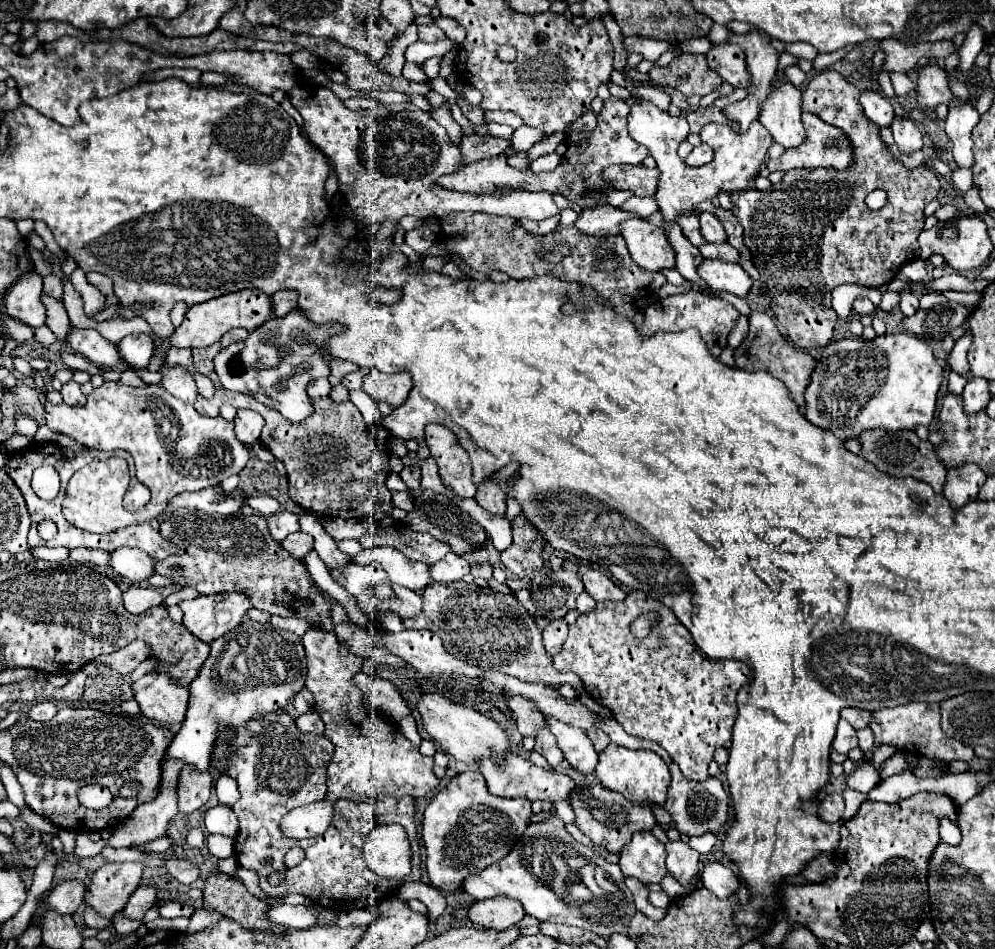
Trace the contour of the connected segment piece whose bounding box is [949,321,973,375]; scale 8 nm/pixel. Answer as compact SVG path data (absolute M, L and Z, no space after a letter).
M965 321L963 327L965 327L965 335L955 341L953 351L949 353L949 365L951 365L951 369L955 369L957 373L967 375L967 351L969 351L969 347L973 345L973 333L971 333L971 327L969 327L967 321Z

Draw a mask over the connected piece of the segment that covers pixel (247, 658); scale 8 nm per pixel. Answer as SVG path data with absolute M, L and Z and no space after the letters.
M243 621L211 643L211 653L205 659L199 677L189 685L191 699L187 719L171 741L167 755L183 759L197 769L209 769L209 759L217 731L225 725L241 725L261 713L277 711L305 685L305 651L301 639L273 627L271 623Z

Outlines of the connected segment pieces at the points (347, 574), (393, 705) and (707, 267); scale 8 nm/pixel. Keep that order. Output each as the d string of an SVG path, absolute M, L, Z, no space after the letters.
M347 563L343 571L333 571L331 575L341 587L345 587L353 597L357 597L359 607L365 613L373 615L373 611L379 609L379 599L375 597L373 589L379 583L389 583L387 573L383 573L379 565L359 567L355 563Z
M365 671L357 673L353 677L353 681L363 691L365 703L371 707L371 711L381 709L383 713L391 715L395 721L399 721L399 719L403 719L405 715L411 713L407 699L403 697L403 693L391 681L375 679L375 677L367 675Z
M705 259L703 265L699 267L699 273L707 281L707 285L711 285L711 289L733 293L743 299L747 297L753 285L749 273L741 265L735 265L735 263Z

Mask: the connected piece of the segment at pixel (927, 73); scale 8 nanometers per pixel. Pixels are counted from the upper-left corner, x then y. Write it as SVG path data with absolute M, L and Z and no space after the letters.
M939 65L923 67L917 85L917 103L921 109L935 109L939 103L949 103L953 99L947 85L947 73Z

